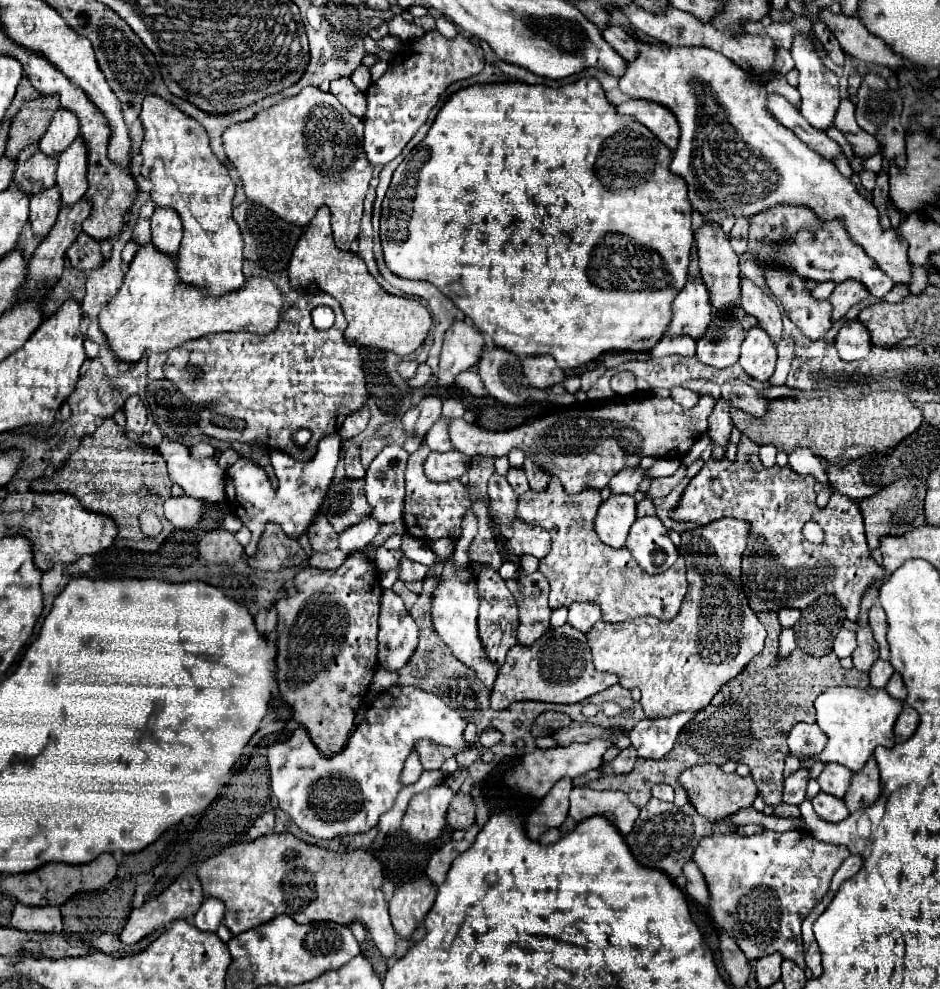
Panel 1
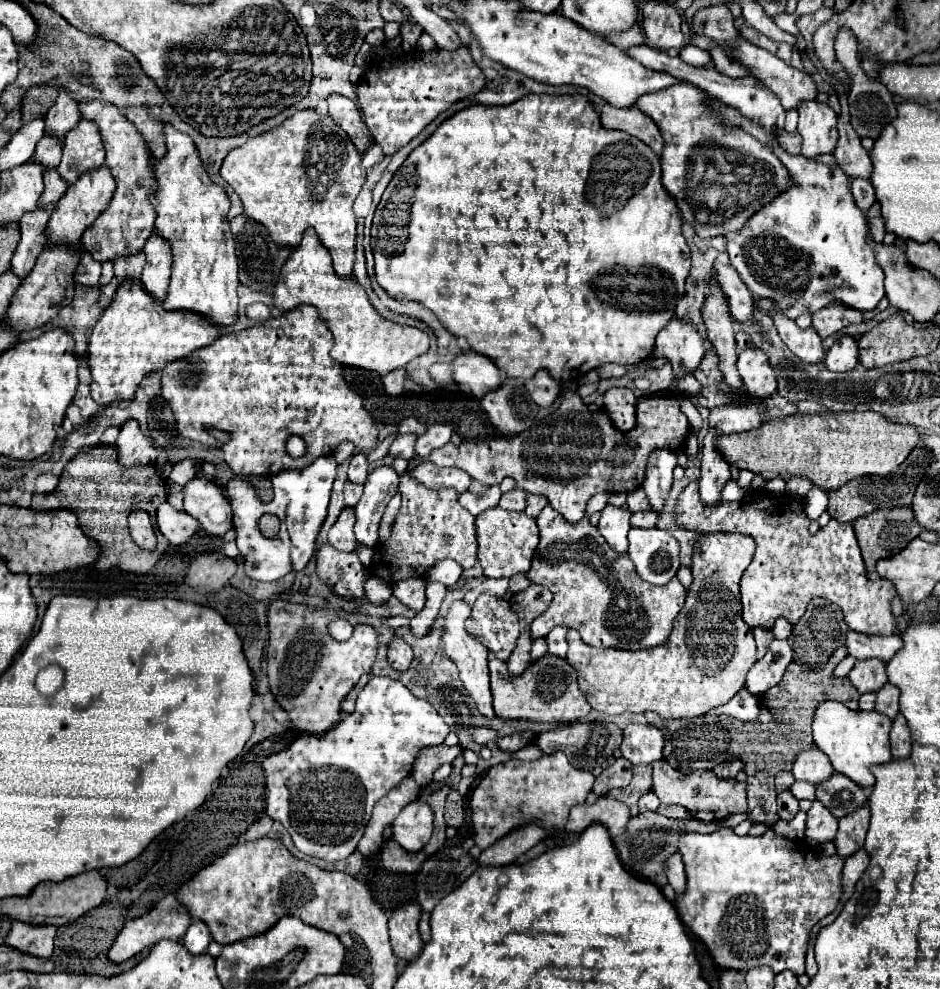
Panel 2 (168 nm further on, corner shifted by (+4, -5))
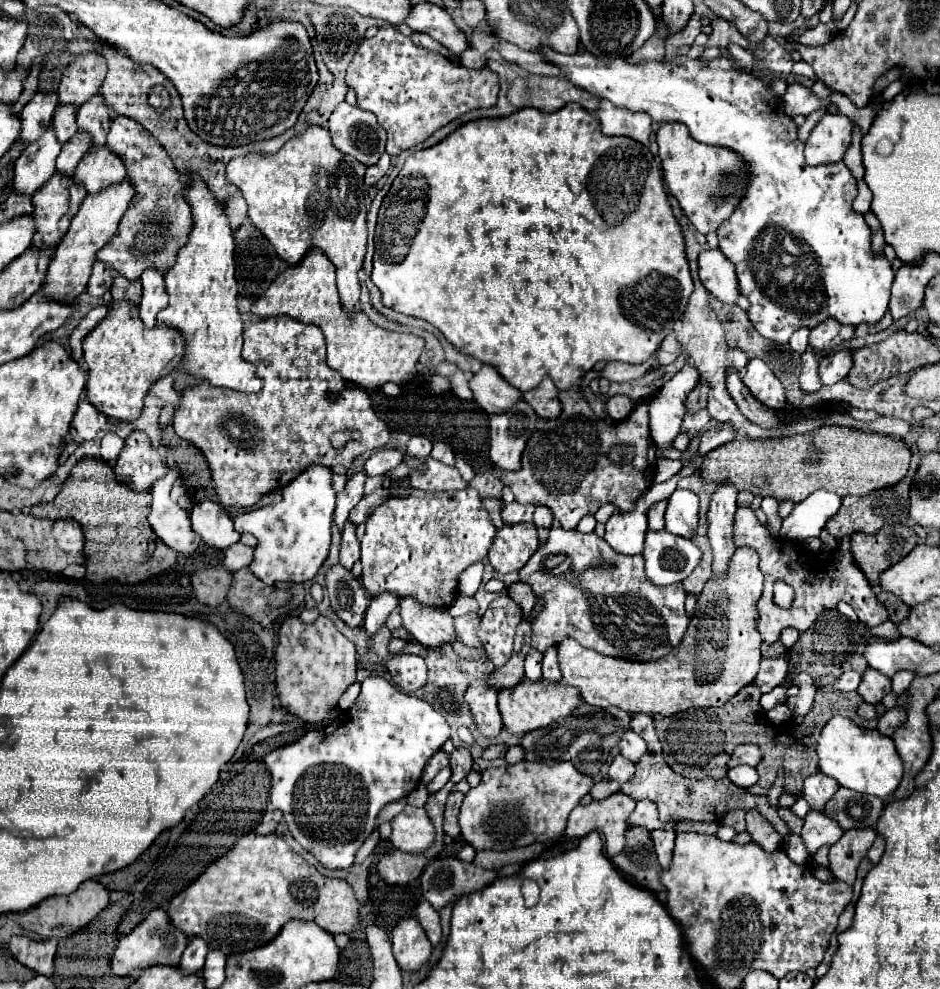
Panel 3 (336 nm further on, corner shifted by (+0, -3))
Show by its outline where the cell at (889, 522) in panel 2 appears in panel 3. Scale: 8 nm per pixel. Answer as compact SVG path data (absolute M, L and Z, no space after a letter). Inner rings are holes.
M894 524L880 528L876 534L854 532L850 542L858 568L864 570L870 584L878 584L880 572L900 562L918 544L918 536L910 526Z

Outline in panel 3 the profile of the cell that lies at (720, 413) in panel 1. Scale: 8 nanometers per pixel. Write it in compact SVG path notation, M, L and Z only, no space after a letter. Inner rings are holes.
M722 482L716 486L710 508L706 512L706 524L708 524L708 540L714 554L714 574L722 574L726 570L726 564L734 552L732 542L732 524L734 524L734 512L736 512L736 494L738 490L734 484Z

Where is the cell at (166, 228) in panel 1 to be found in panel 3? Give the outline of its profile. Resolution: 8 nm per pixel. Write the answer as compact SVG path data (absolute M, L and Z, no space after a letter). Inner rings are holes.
M148 268L140 276L144 292L142 292L142 302L140 302L140 316L142 322L152 328L156 326L156 314L166 308L168 304L168 292L164 286L164 274L158 268Z

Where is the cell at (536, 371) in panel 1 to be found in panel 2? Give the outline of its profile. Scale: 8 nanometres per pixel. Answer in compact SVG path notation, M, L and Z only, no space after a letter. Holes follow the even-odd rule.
M540 370L534 378L526 380L524 386L526 386L526 390L530 392L532 400L534 400L538 406L542 406L542 408L552 406L552 404L556 402L558 394L560 394L560 392L558 392L558 390L560 390L560 384L554 382L554 378L550 378L550 374L548 374L546 370Z

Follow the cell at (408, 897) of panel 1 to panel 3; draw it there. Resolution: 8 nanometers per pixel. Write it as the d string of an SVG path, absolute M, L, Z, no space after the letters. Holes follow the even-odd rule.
M404 918L392 930L392 950L398 966L416 972L432 954L432 944L426 938L418 918Z

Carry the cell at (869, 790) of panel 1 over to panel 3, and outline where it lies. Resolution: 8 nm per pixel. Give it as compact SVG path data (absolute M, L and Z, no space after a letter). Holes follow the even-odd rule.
M850 828L842 834L842 838L830 848L830 870L850 886L856 878L856 868L866 856L868 848L876 840L874 828Z

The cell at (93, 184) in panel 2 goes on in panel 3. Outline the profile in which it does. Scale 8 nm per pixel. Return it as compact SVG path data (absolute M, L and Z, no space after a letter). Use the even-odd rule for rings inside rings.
M92 148L80 160L74 172L74 184L86 188L88 194L102 192L104 188L116 186L124 180L124 164L108 148Z

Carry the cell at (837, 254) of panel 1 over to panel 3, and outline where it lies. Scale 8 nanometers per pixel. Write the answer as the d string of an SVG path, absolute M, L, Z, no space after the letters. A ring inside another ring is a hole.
M578 46L578 50L574 54L562 54L562 52L556 52L552 48L540 48L538 52L546 62L550 62L552 66L556 66L574 86L580 86L584 88L586 92L590 92L592 96L598 96L598 98L604 98L604 100L610 100L614 106L624 106L626 110L630 112L648 112L652 116L652 120L656 124L662 124L662 122L682 122L688 126L692 138L696 138L698 142L704 142L704 144L714 144L714 146L726 146L726 148L732 148L734 152L740 152L746 162L750 162L750 184L748 184L748 190L740 202L740 208L736 208L736 212L726 220L726 224L722 224L722 228L718 228L718 242L720 242L720 250L724 252L724 256L736 266L736 276L738 276L738 284L742 288L742 294L748 296L750 300L750 310L748 310L748 316L754 324L754 328L758 328L758 332L768 338L768 340L774 340L774 342L788 342L788 338L802 326L808 326L808 328L814 328L816 324L820 324L822 320L826 320L826 316L830 314L832 318L836 318L840 324L852 324L852 326L858 326L860 322L866 322L866 324L876 324L886 308L888 308L888 300L890 300L890 286L894 282L894 270L890 266L890 262L886 260L884 254L878 254L872 250L872 244L870 244L870 228L864 220L864 214L852 210L852 202L856 200L858 196L858 188L856 188L856 178L852 176L852 172L848 170L848 166L844 162L834 162L834 164L820 164L820 166L810 166L806 164L804 160L804 142L798 140L796 136L796 124L792 122L790 116L786 116L786 112L782 112L782 100L778 96L774 96L766 82L754 78L750 72L742 72L742 68L734 68L734 64L730 64L730 58L726 56L720 56L718 60L714 60L714 64L706 64L706 62L700 62L698 58L690 58L690 56L678 56L676 60L672 62L642 62L642 64L630 64L622 58L604 58L604 56L596 56L592 52L588 52L584 46Z

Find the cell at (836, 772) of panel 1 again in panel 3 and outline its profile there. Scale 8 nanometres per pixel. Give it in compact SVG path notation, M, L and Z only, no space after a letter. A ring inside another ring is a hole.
M838 788L838 792L828 800L824 814L834 818L842 830L846 828L874 828L884 802L878 796L866 796L862 792L852 792L850 788Z

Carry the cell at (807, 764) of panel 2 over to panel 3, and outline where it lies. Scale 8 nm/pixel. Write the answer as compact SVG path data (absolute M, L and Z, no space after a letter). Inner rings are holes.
M816 772L816 774L810 774L810 776L804 780L802 796L804 796L806 802L810 804L810 808L824 810L826 800L830 800L830 796L834 796L834 792L836 792L838 788L840 788L838 780L826 776L824 772Z

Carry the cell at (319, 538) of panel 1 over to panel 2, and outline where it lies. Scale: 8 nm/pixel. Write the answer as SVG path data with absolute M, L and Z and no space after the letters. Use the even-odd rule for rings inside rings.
M330 544L322 546L316 552L316 574L318 574L320 582L326 588L332 588L338 596L342 596L342 598L356 598L356 600L364 598L364 582L370 578L370 570L368 570L368 576L366 576L366 568L362 566L362 562L358 560L358 556L354 552L350 552L350 554L338 552Z

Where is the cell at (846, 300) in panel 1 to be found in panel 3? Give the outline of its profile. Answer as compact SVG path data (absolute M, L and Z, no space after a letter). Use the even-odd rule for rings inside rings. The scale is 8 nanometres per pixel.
M826 318L822 324L814 326L814 330L810 332L810 346L814 346L814 350L830 350L840 346L844 340L854 336L854 326L846 326L846 324L838 324L838 320L834 318Z

